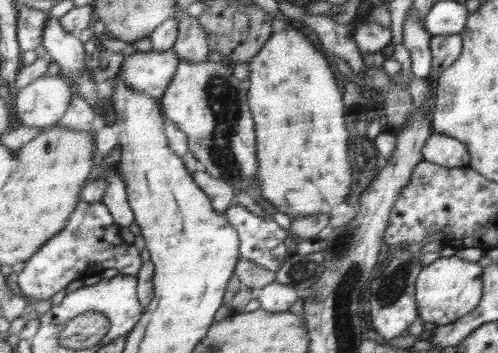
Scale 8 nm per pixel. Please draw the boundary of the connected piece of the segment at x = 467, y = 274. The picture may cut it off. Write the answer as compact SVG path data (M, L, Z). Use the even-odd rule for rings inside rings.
M456 255L440 257L426 265L415 282L419 318L436 325L448 325L470 314L481 303L482 277L482 266L478 266L477 262L458 258Z

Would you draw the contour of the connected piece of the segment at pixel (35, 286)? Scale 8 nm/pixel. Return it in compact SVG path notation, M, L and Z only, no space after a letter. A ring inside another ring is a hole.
M82 201L68 226L26 262L18 282L25 298L50 300L66 290L68 284L101 275L107 268L117 268L122 275L138 276L144 265L142 251L122 238L122 226L116 222L110 207L104 202Z

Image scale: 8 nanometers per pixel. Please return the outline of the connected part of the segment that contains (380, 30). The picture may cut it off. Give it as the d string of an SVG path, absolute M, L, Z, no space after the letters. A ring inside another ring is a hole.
M370 10L357 25L353 23L353 31L351 32L360 55L377 53L382 48L386 49L386 46L392 42L388 28L384 28L384 26L380 26L378 23L366 21L369 12Z

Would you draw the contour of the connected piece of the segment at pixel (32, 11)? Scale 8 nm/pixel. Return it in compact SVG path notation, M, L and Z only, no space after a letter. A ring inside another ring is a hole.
M19 3L20 18L18 21L19 39L23 53L37 50L44 44L44 31L52 14L46 9L32 8Z

